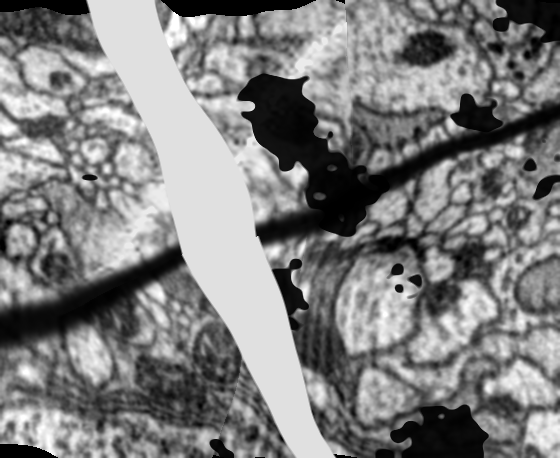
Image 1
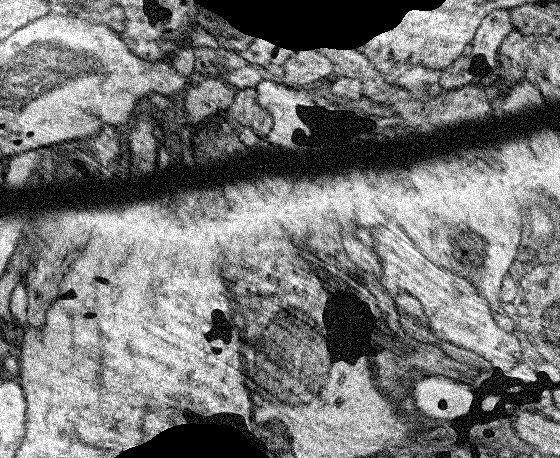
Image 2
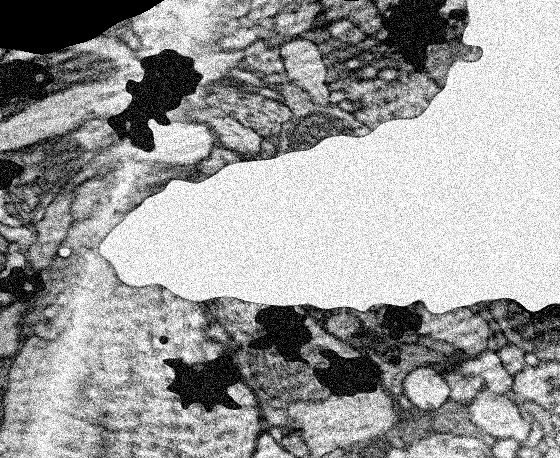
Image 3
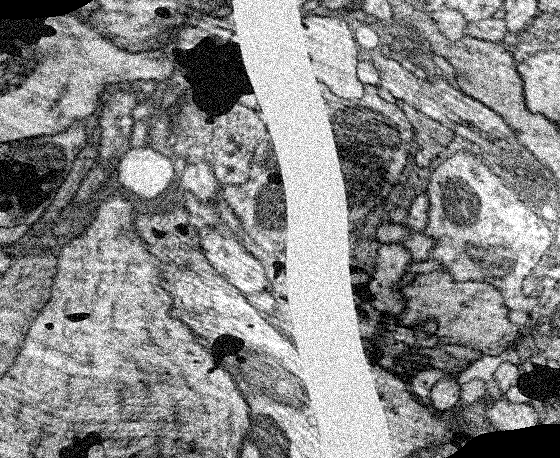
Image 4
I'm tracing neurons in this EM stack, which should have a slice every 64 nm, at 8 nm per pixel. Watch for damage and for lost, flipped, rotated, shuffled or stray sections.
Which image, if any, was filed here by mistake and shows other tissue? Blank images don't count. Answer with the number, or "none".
1

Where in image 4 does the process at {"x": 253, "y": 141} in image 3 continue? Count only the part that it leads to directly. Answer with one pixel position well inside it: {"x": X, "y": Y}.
{"x": 197, "y": 177}

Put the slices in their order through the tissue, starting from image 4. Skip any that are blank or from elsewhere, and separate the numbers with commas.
4, 2, 3

